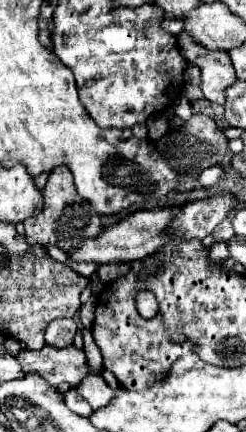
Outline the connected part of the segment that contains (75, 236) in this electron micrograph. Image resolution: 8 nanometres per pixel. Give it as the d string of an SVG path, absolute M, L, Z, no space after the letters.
M61 165L49 173L47 185L43 189L43 199L45 199L45 203L43 203L41 213L23 221L25 223L25 235L27 235L29 243L33 243L33 245L35 243L39 243L39 245L51 243L51 245L67 251L75 243L81 243L81 239L99 235L101 215L93 209L93 205L89 201L83 201L77 195L75 185L73 185L73 175L65 165Z

